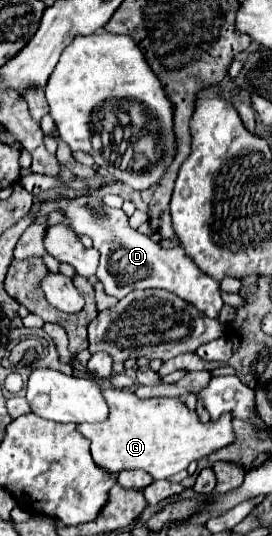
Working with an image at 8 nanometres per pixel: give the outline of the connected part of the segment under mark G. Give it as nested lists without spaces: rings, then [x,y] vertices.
[[[107,388],[103,398],[109,406],[109,418],[101,424],[77,424],[77,432],[91,440],[93,462],[117,476],[123,470],[141,468],[153,476],[153,480],[171,478],[185,470],[189,462],[199,460],[229,442],[233,442],[233,428],[229,414],[217,422],[201,424],[197,414],[189,410],[179,398],[137,398],[129,390]]]

